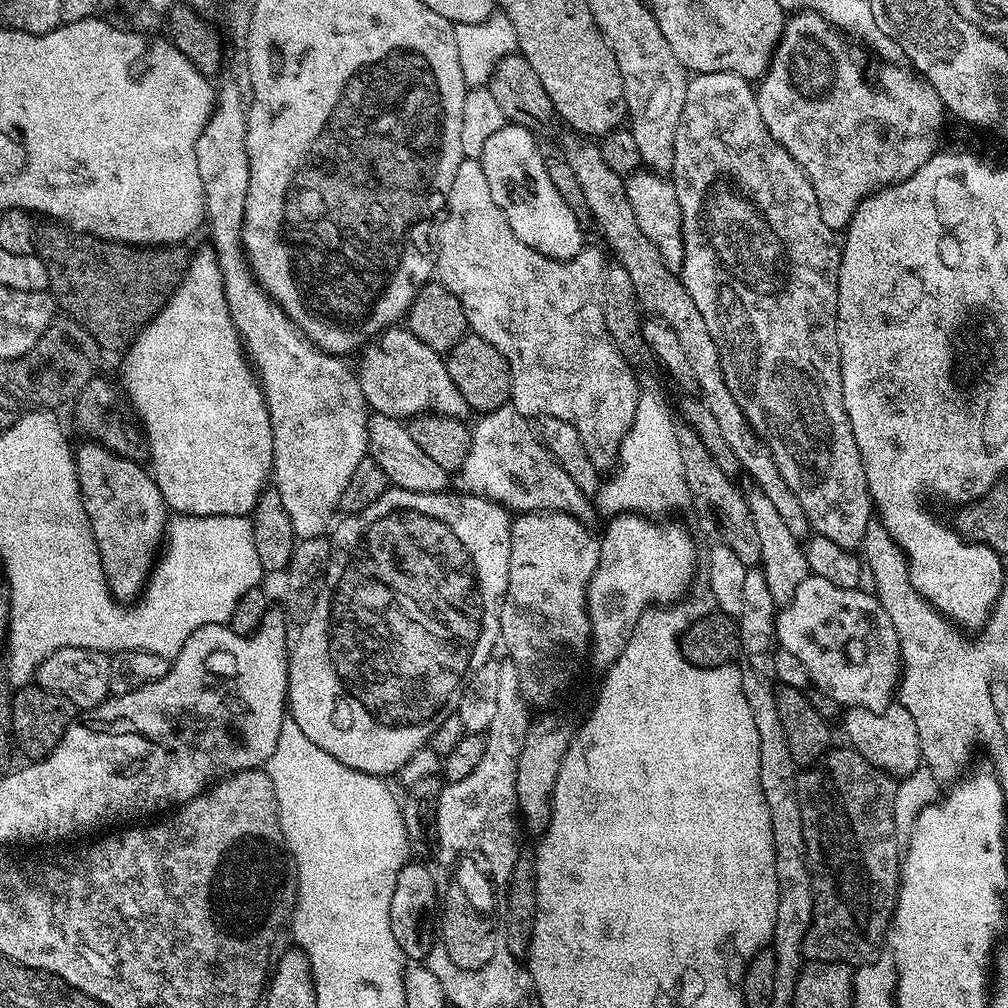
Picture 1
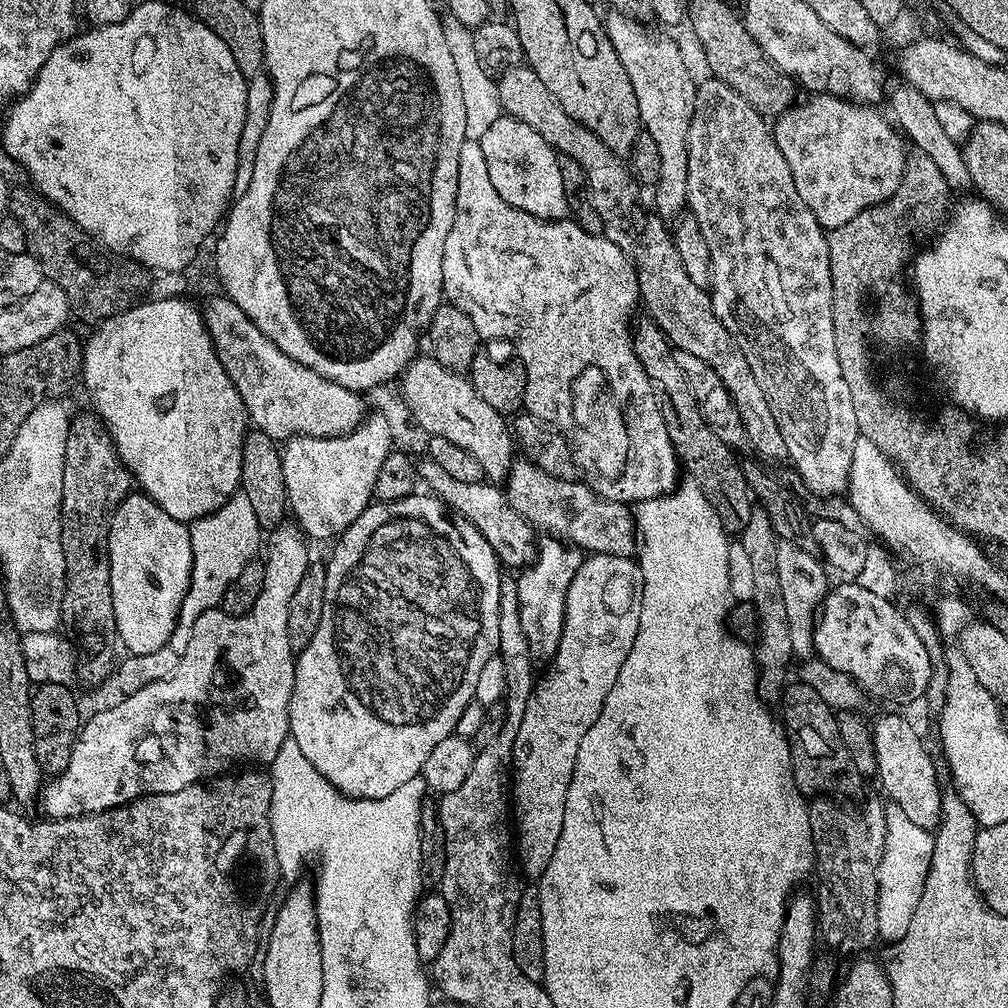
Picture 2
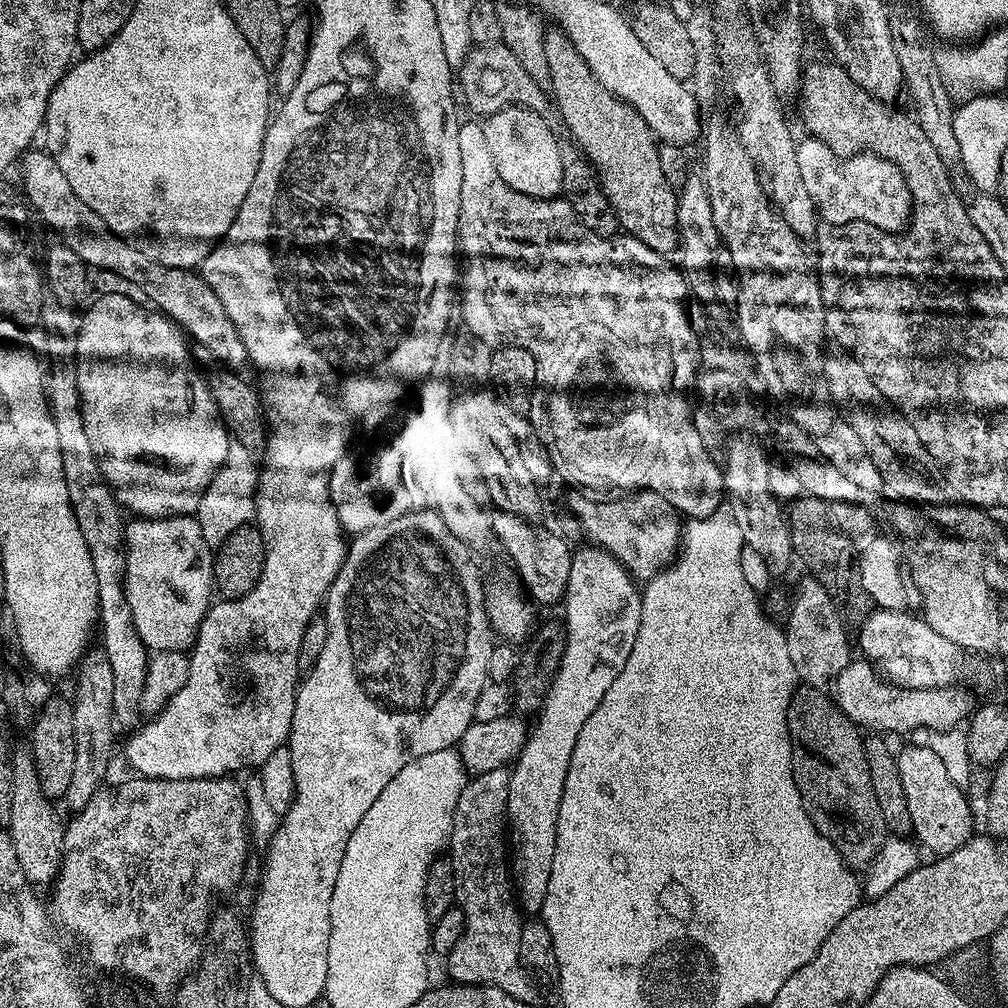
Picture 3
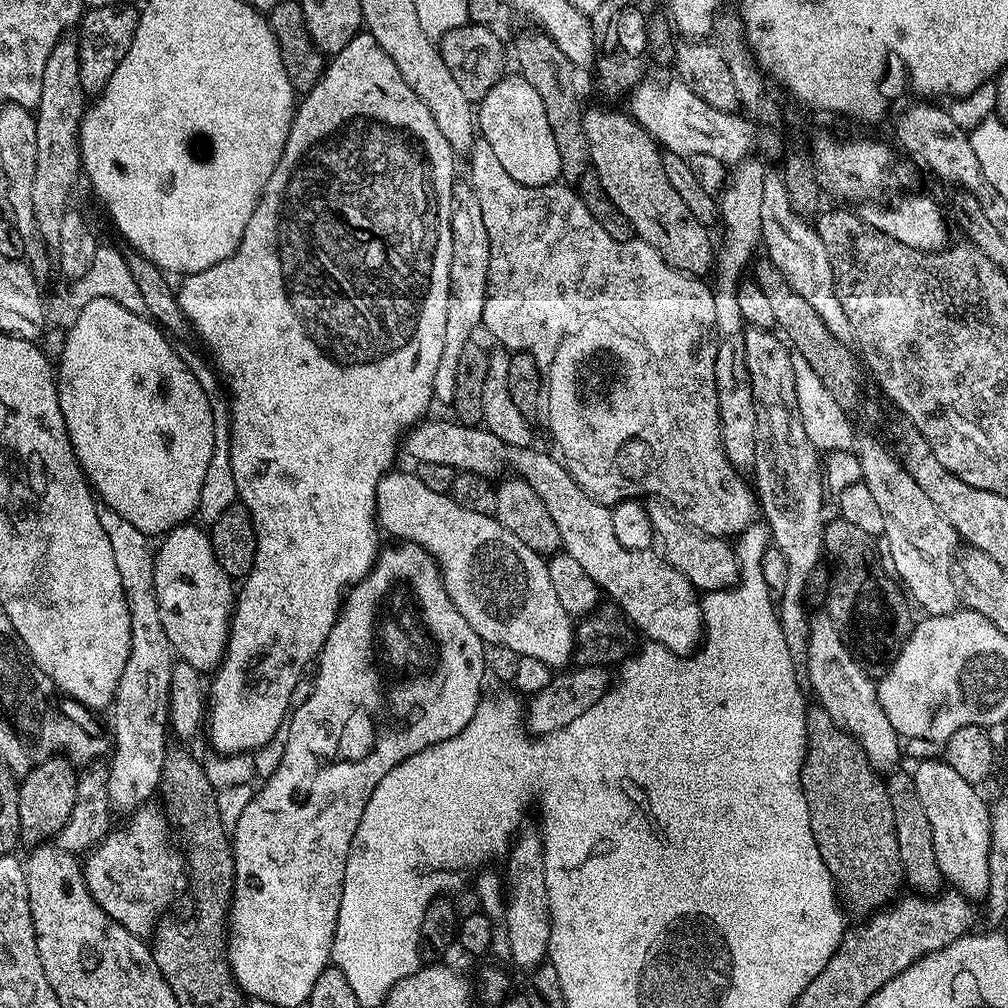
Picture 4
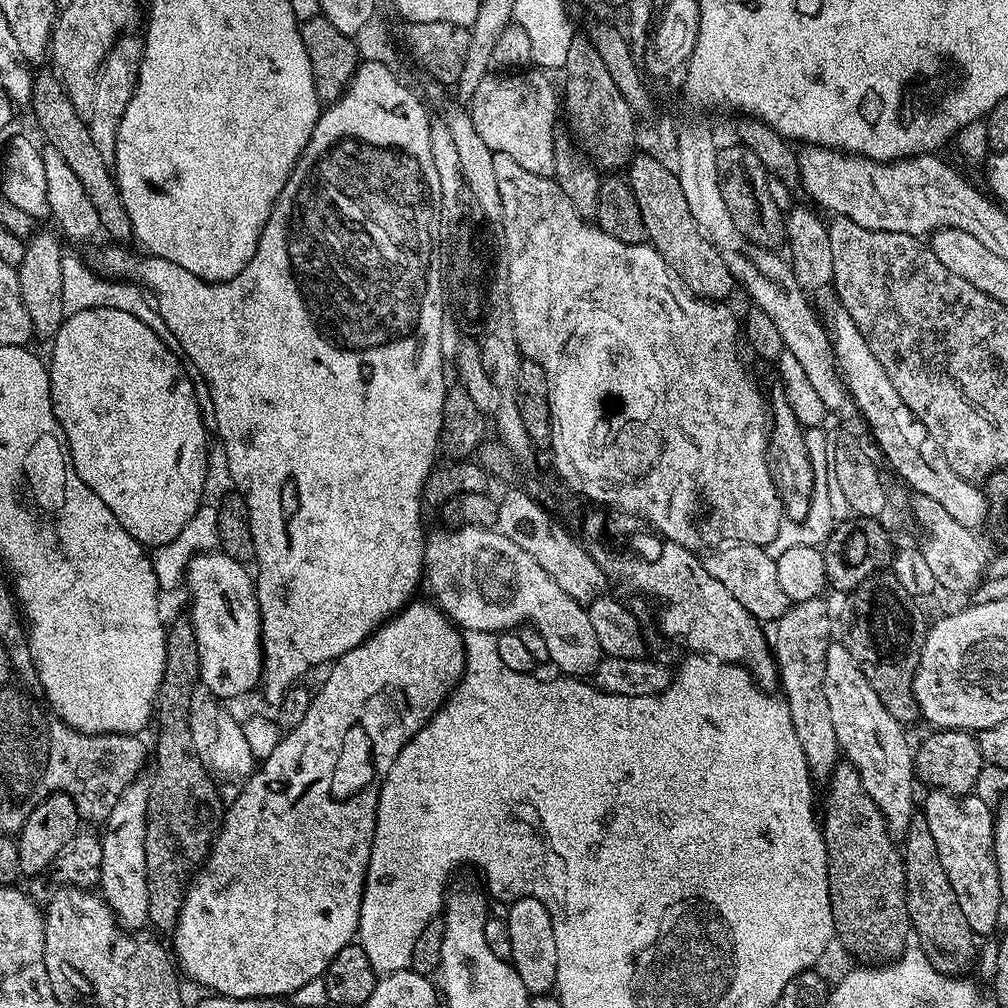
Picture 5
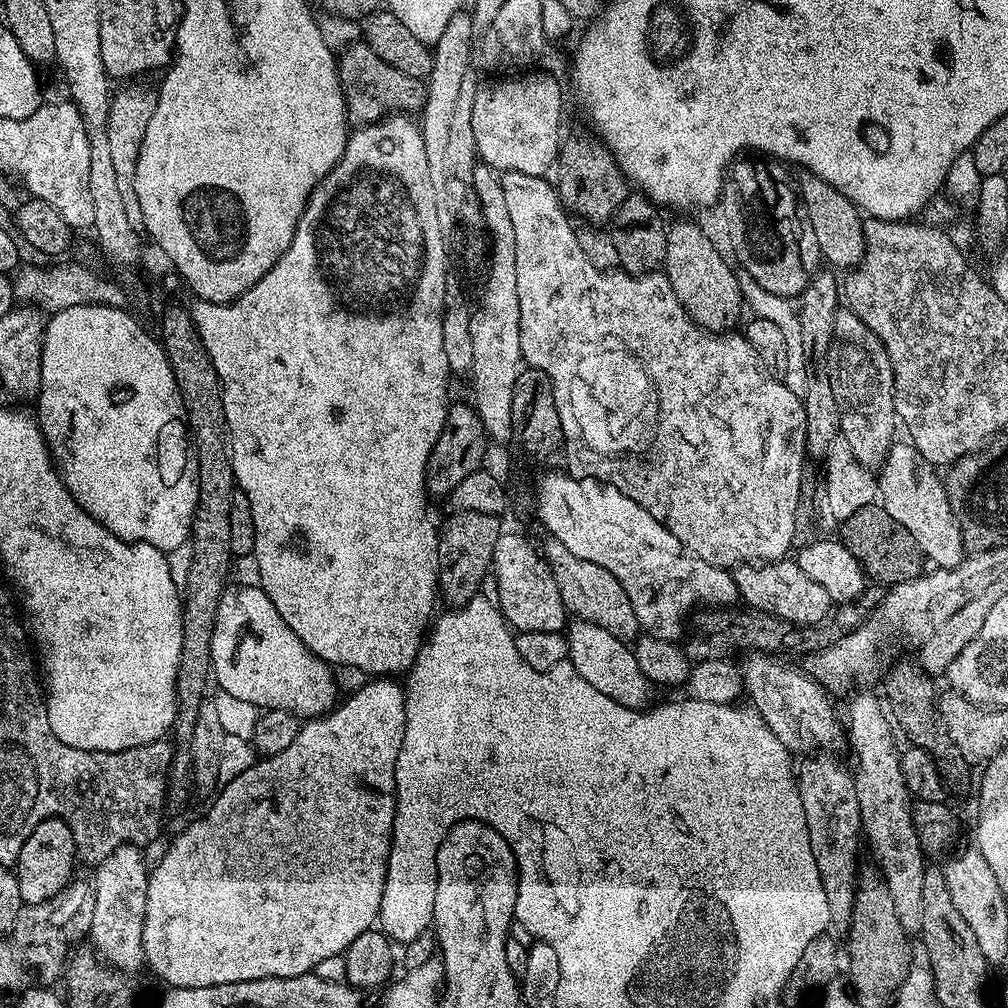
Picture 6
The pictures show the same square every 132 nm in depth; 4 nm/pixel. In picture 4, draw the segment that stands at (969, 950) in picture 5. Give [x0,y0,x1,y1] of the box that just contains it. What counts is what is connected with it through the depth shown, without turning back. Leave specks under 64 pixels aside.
[886,770,946,896]

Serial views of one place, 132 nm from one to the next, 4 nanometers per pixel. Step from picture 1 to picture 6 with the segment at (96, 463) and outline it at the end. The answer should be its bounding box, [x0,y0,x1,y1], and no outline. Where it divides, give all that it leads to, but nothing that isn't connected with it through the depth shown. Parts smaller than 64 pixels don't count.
[210,583,338,718]

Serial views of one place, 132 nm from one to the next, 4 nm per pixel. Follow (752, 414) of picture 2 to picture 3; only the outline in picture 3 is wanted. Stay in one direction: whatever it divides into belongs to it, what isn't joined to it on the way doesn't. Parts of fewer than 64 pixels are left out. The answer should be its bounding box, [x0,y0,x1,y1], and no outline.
[458,43,550,118]

